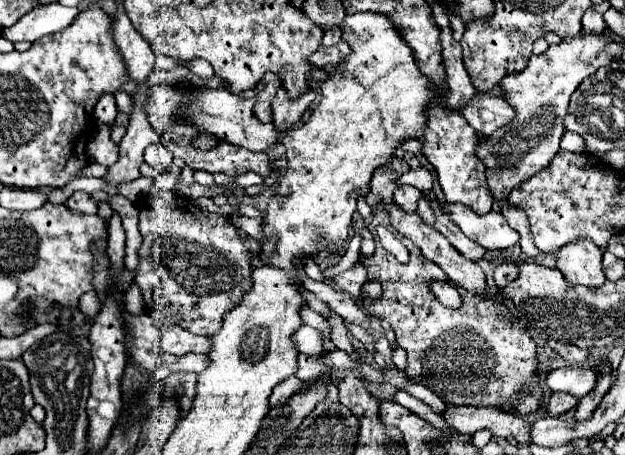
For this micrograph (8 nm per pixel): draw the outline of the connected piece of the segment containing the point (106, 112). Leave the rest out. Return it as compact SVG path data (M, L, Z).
M109 93L109 95L103 95L101 99L99 99L99 103L95 105L95 109L93 109L93 119L95 119L95 123L99 123L99 125L113 125L115 123L115 115L117 115L117 109L115 109L115 99L113 99L113 95Z

